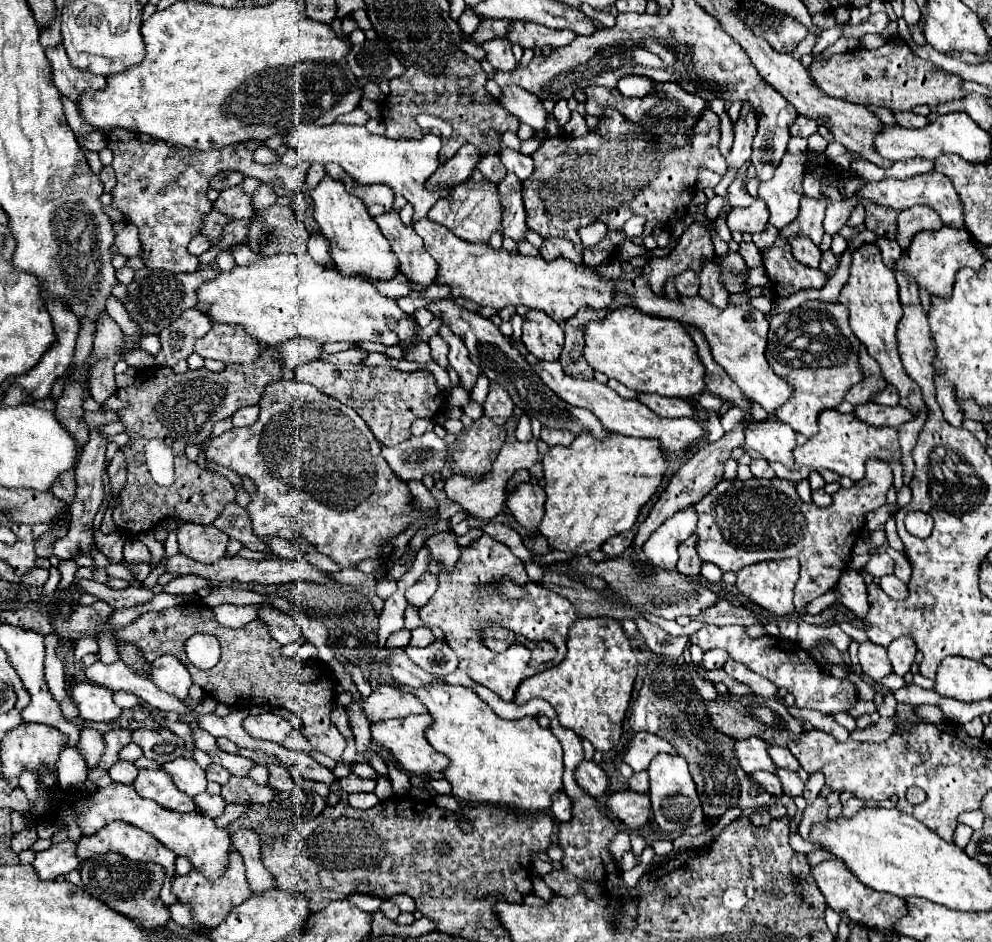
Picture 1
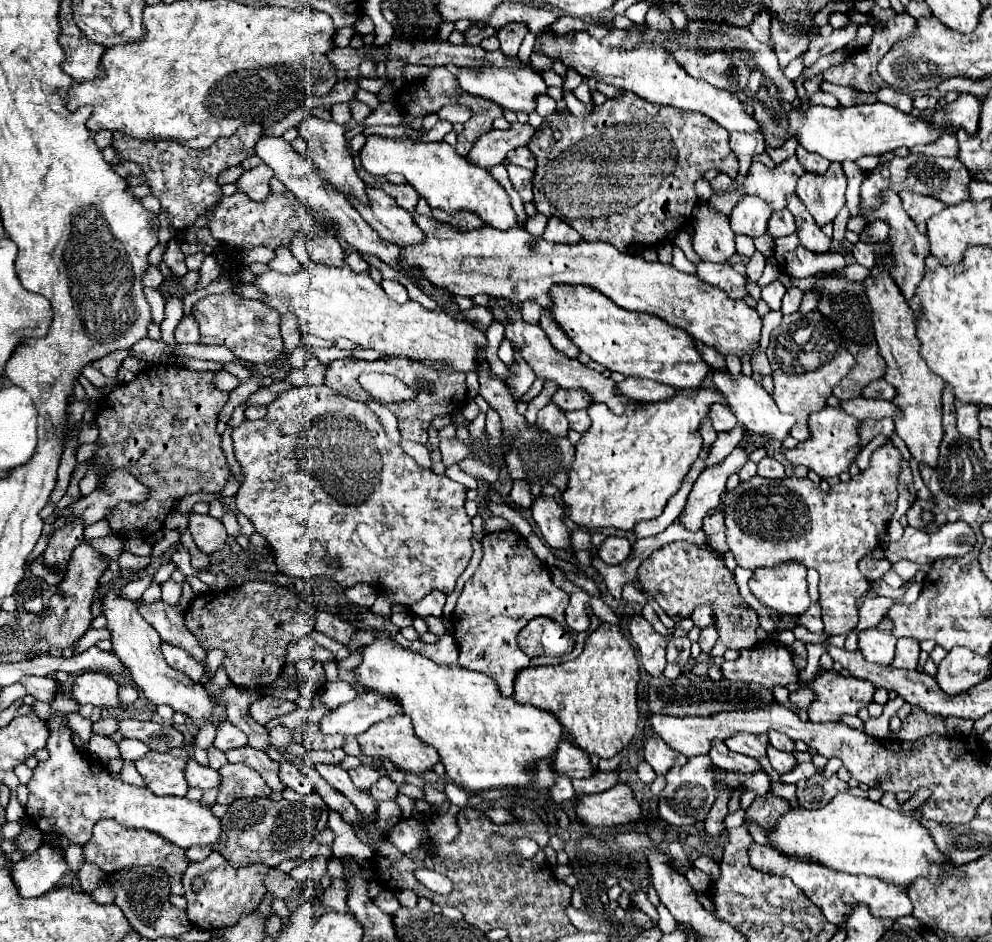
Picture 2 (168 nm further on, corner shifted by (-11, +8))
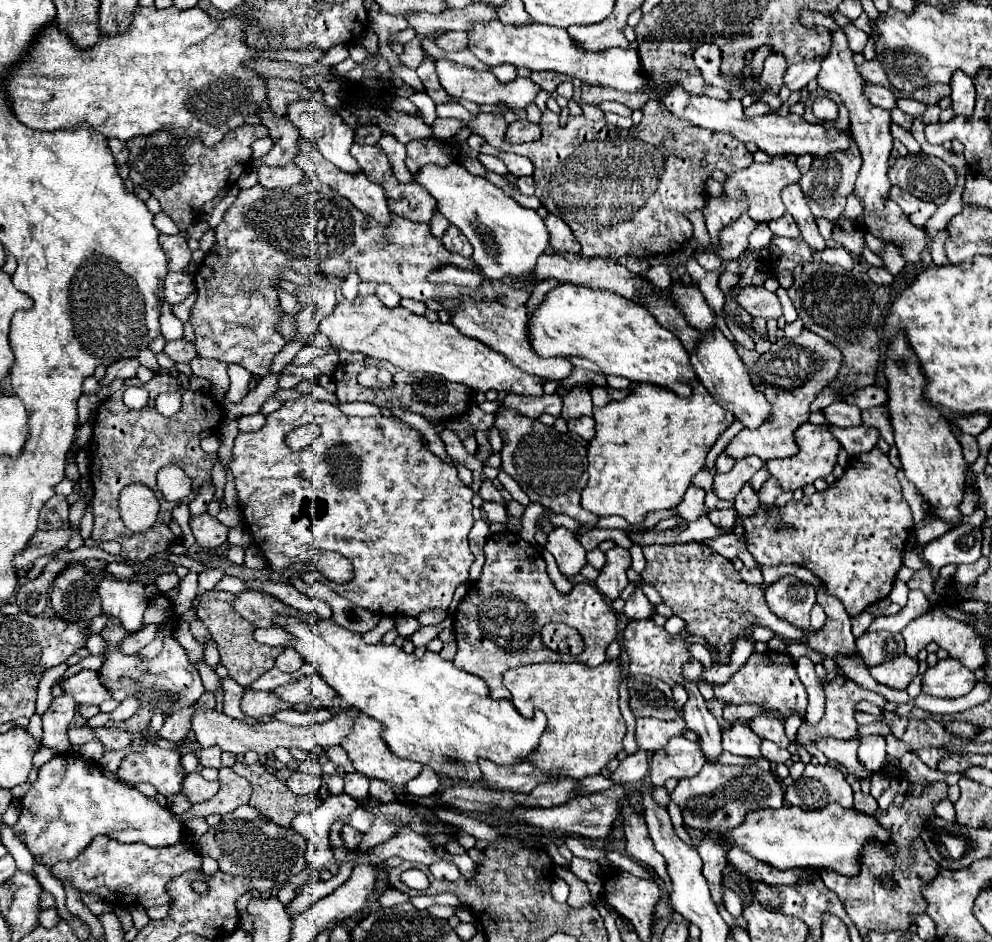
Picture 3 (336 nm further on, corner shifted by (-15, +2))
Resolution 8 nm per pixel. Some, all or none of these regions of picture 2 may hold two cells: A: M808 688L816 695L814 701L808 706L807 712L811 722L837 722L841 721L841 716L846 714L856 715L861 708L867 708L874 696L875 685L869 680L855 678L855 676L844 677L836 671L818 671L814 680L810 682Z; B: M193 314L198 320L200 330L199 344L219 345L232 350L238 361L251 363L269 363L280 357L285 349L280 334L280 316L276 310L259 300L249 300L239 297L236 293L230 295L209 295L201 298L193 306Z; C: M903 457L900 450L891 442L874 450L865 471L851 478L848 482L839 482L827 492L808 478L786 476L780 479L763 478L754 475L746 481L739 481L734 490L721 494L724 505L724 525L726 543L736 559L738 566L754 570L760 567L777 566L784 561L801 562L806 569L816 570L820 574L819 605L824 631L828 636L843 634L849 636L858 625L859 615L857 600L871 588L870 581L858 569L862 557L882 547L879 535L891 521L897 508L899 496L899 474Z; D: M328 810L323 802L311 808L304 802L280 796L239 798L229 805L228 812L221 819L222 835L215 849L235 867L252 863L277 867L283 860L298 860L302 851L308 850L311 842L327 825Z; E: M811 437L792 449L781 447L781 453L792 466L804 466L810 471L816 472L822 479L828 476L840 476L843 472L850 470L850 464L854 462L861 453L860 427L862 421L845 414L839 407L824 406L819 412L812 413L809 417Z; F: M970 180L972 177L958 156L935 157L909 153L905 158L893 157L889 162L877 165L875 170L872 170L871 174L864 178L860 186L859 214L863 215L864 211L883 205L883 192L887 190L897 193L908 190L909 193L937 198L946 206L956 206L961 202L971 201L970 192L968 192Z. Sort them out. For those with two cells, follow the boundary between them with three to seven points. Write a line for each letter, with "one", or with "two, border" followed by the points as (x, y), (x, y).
A: one
B: one
C: one
D: one
E: one
F: one

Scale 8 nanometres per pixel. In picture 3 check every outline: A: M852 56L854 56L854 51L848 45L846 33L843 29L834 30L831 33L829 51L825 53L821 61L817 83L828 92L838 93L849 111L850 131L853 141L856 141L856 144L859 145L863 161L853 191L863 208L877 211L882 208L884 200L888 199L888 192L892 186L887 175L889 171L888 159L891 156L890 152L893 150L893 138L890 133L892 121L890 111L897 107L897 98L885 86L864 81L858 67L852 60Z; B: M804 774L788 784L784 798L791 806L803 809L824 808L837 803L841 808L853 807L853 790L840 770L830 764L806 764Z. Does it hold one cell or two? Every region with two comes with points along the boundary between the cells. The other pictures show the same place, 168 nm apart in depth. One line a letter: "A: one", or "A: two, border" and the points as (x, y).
A: two, border (865, 81), (860, 89), (862, 94), (872, 104), (889, 111)
B: one

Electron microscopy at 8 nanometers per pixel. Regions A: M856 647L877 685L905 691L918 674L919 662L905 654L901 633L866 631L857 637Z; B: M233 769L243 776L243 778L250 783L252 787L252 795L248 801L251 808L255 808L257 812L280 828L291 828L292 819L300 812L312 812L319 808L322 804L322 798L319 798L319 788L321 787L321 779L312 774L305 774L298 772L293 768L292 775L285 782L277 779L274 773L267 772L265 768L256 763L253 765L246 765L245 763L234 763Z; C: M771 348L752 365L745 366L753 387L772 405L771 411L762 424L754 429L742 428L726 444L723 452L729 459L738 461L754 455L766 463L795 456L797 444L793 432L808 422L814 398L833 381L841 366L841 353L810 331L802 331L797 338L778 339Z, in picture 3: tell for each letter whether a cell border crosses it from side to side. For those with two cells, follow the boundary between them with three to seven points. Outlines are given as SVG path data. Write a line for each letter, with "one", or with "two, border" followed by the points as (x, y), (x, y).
A: two, border (904, 654), (901, 653), (895, 658), (869, 667)
B: two, border (285, 782), (298, 795), (317, 795)
C: one

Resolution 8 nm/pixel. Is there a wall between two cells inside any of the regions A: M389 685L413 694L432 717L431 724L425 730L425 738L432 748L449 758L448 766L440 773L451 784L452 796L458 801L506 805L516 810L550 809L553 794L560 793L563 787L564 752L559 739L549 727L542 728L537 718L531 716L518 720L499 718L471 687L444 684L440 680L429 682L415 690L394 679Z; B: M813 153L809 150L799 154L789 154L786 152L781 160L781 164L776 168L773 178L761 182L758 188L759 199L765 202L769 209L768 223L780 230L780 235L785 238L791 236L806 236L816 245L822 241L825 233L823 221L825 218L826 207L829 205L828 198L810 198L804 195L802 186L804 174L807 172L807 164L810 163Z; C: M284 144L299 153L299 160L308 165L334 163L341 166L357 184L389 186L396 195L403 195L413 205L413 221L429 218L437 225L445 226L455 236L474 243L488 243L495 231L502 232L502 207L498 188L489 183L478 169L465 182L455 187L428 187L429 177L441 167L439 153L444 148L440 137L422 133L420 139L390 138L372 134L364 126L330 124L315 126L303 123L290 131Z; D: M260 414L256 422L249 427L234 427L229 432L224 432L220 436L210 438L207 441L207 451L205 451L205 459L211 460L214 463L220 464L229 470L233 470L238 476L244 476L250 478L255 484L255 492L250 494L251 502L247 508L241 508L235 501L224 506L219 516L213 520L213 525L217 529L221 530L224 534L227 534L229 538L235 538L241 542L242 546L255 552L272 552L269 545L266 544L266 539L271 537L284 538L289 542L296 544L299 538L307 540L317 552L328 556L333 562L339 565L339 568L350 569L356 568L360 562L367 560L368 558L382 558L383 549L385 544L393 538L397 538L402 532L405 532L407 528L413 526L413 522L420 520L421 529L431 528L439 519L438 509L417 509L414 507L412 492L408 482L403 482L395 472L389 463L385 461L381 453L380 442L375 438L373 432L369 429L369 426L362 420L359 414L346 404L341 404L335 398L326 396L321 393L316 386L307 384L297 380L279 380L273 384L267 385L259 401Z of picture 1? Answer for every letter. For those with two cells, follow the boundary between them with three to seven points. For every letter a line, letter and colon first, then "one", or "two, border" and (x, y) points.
A: one
B: two, border (803, 194), (800, 197), (796, 216), (780, 231)
C: two, border (453, 187), (451, 193), (439, 199), (428, 210), (427, 216)
D: two, border (246, 508), (252, 531), (264, 540)

